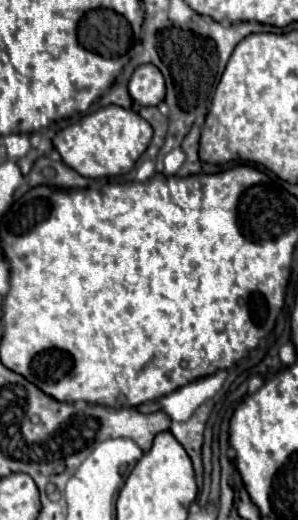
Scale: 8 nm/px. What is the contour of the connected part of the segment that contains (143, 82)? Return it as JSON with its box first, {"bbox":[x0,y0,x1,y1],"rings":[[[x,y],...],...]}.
{"bbox":[128,64,166,106],"rings":[[[142,64],[134,70],[128,90],[130,90],[130,96],[142,106],[156,106],[166,96],[164,76],[162,72],[158,72],[154,64]]]}

